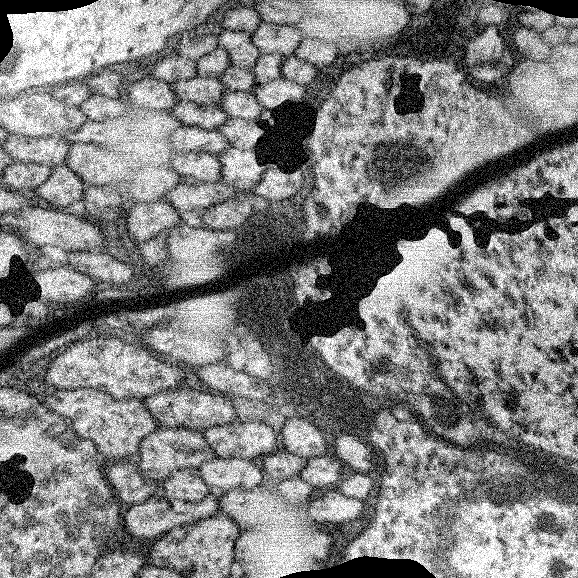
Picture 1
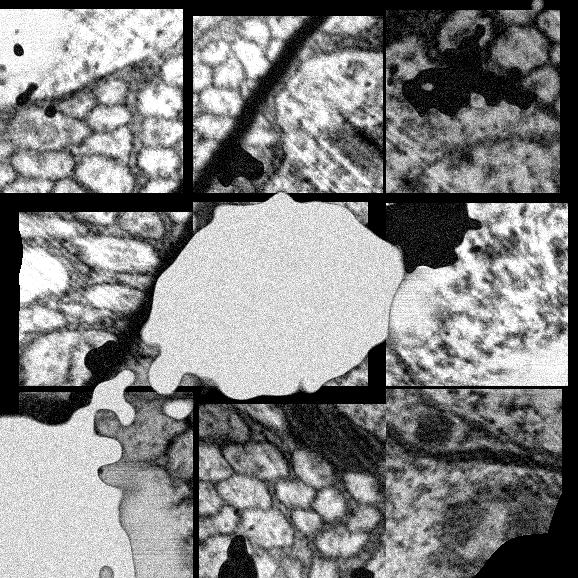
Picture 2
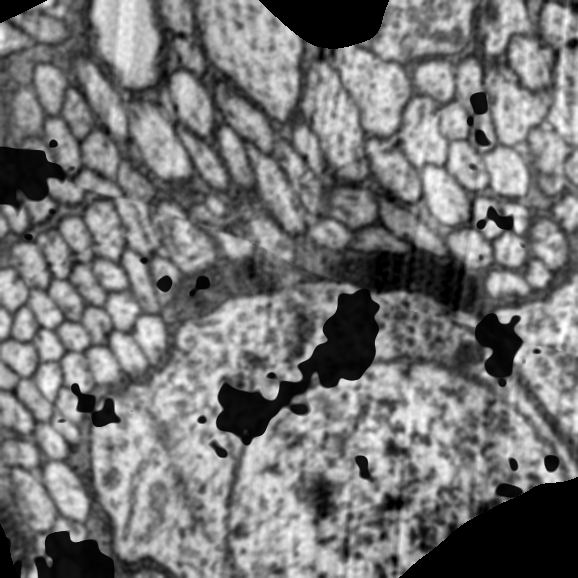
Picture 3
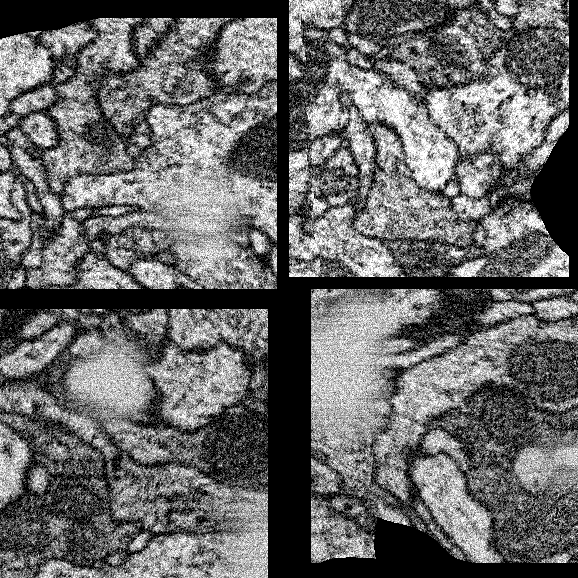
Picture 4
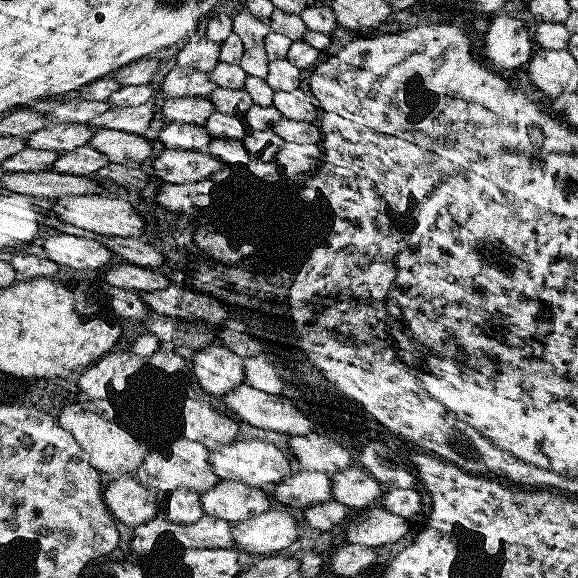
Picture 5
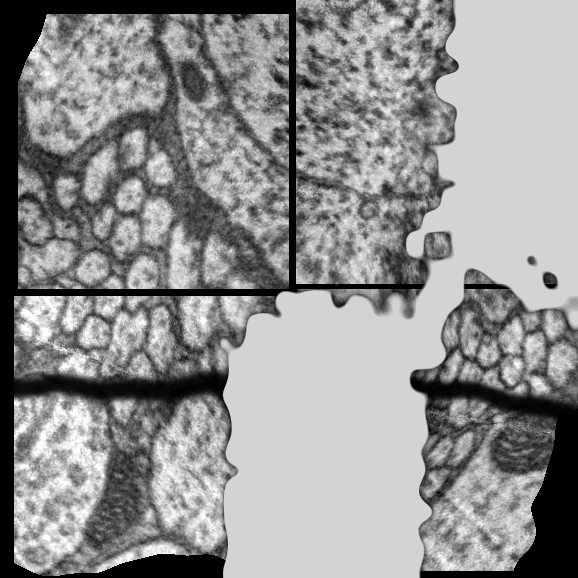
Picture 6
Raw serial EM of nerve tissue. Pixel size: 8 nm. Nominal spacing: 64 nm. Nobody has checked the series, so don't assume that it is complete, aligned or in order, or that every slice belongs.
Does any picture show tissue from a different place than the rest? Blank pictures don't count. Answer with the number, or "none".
4

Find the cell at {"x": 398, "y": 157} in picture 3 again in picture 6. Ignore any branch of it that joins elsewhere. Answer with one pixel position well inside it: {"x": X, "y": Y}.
{"x": 159, "y": 345}

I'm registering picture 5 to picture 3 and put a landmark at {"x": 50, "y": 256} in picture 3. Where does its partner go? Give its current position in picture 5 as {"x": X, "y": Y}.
{"x": 181, "y": 105}

